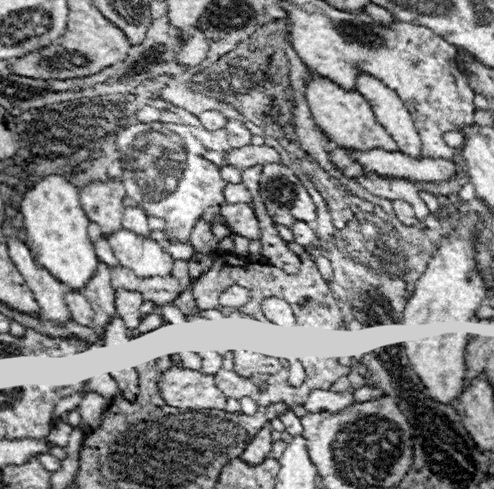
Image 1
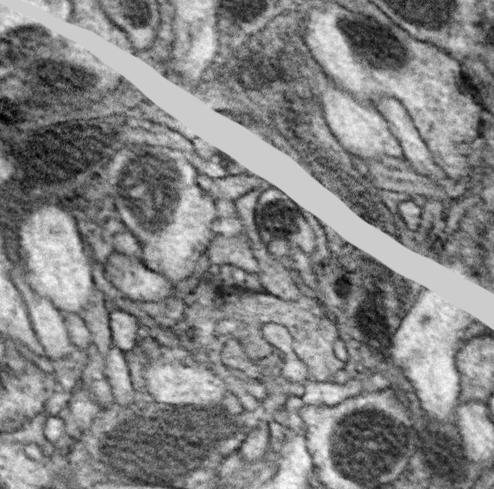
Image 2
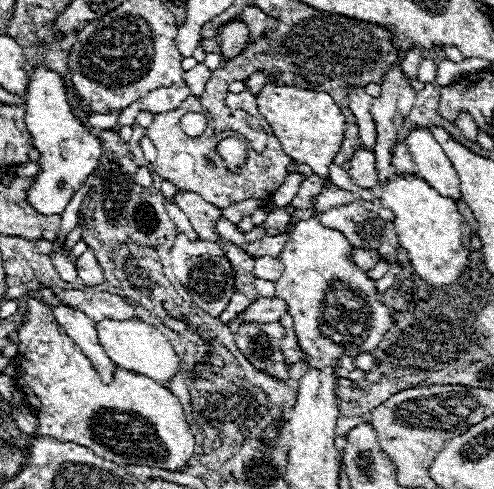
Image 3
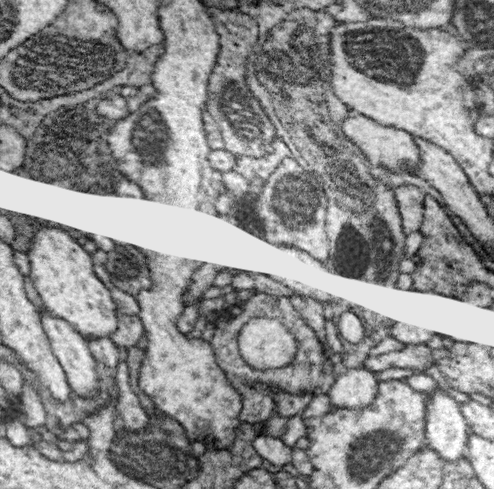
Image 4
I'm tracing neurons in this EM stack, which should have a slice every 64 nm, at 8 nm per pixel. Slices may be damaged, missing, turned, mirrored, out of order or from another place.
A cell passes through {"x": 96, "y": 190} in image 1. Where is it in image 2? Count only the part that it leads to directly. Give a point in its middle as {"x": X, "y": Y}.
{"x": 103, "y": 243}

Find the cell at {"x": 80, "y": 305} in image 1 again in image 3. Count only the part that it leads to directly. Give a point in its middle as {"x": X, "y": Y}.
{"x": 400, "y": 158}

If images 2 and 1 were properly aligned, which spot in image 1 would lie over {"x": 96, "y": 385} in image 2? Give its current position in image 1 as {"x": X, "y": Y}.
{"x": 105, "y": 387}

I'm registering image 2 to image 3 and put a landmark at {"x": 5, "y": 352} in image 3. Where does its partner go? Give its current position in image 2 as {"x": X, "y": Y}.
{"x": 493, "y": 137}

